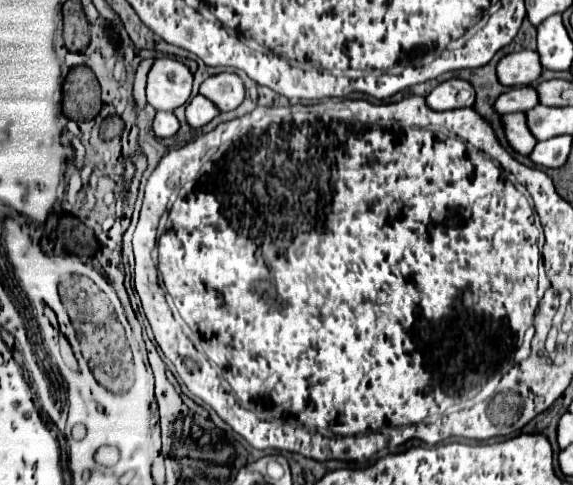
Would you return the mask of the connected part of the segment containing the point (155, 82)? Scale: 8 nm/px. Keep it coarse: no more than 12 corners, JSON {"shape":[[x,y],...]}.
{"shape":[[158,58],[148,72],[148,104],[172,112],[192,92],[192,72]]}

